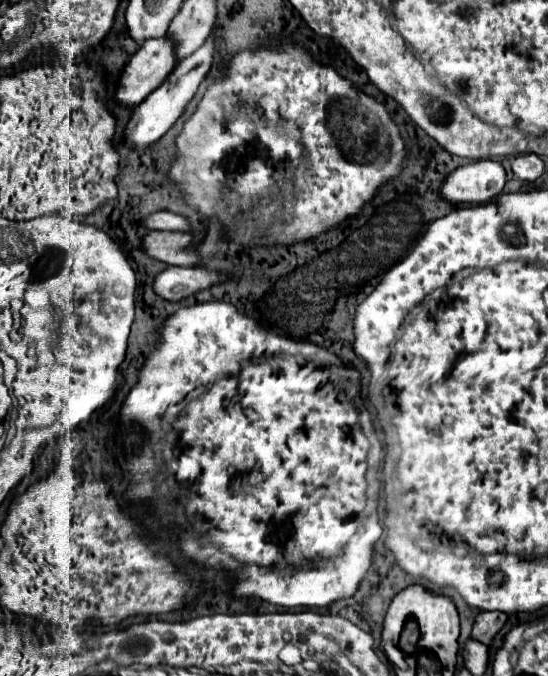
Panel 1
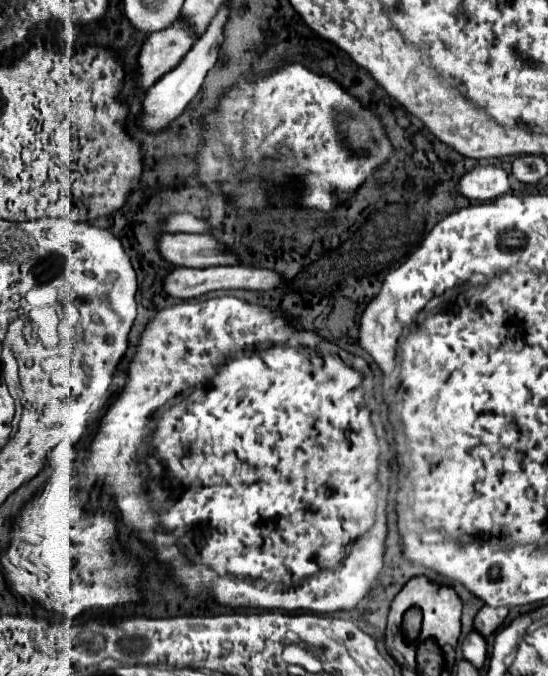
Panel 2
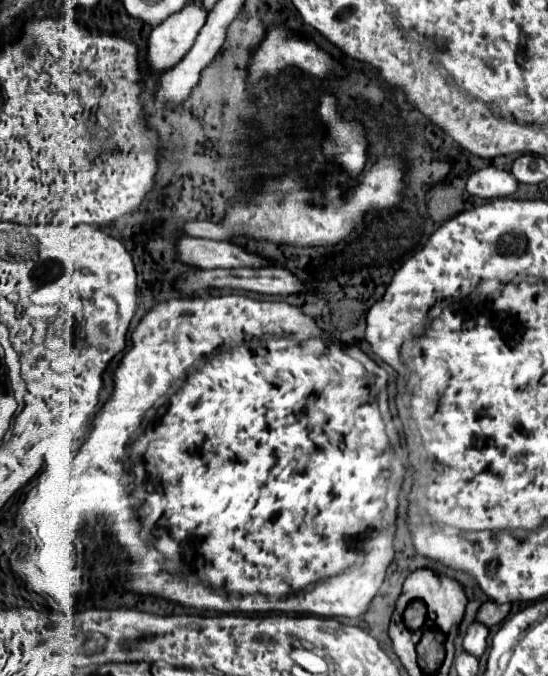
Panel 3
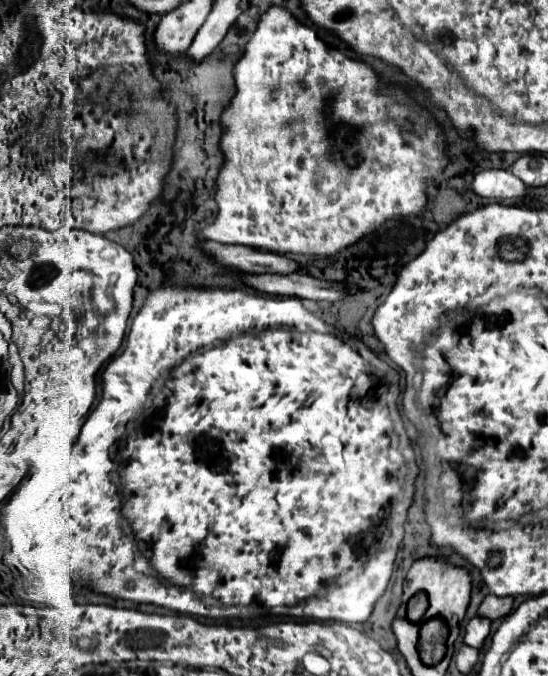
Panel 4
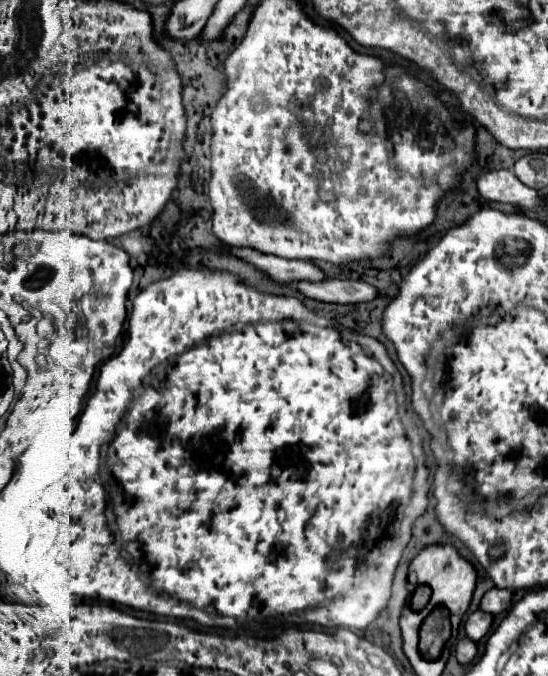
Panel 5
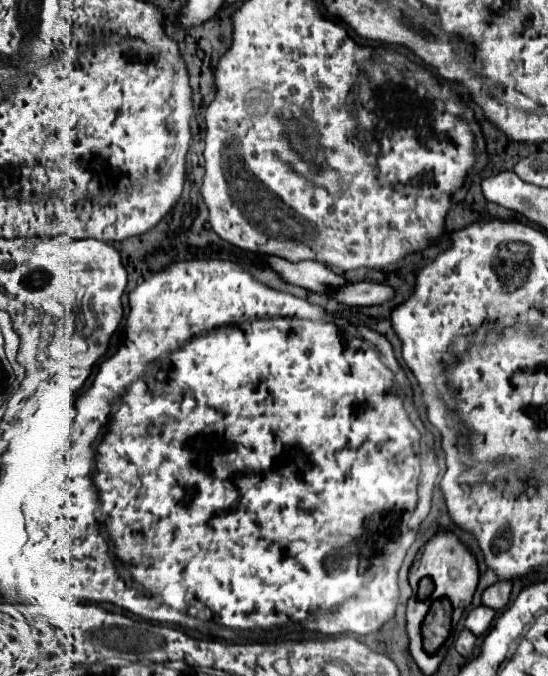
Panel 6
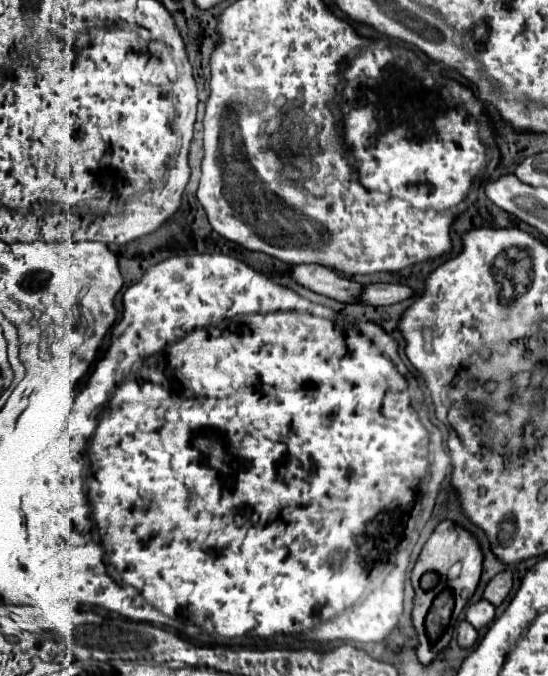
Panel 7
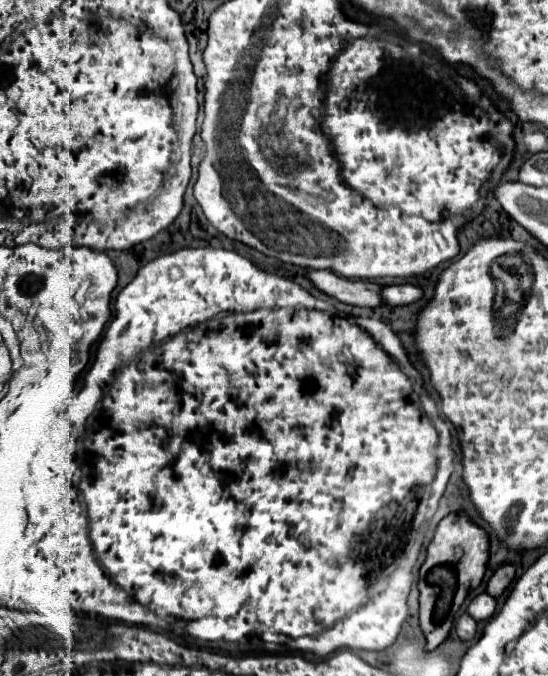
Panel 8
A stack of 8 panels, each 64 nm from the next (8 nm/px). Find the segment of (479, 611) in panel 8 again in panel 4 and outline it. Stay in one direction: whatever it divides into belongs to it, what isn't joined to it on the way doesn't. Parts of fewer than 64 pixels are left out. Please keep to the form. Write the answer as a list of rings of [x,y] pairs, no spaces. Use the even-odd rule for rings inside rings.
[[[474,616],[468,626],[466,626],[466,636],[464,636],[464,642],[468,646],[474,646],[474,648],[480,648],[484,638],[490,634],[490,618],[484,618],[484,616]]]

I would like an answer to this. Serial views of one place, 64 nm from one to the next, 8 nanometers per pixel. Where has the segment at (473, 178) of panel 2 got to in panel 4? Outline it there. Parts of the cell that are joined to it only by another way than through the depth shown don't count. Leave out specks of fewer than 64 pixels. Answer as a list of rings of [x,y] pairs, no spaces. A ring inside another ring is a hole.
[[[482,170],[476,174],[472,188],[478,196],[494,200],[524,198],[528,194],[528,188],[522,184],[522,180],[508,170]]]

